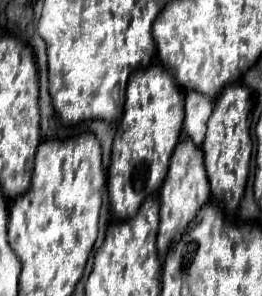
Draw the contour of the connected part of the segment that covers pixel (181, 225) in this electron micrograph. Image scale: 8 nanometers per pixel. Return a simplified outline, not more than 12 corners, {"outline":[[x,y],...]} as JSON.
{"outline":[[174,149],[160,189],[158,255],[166,257],[210,201],[202,151]]}

